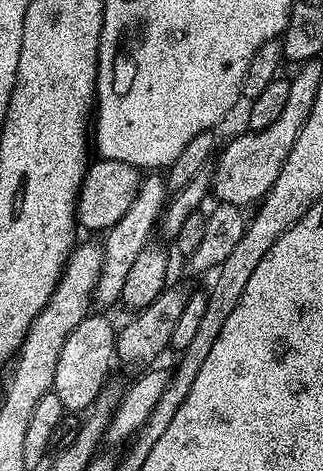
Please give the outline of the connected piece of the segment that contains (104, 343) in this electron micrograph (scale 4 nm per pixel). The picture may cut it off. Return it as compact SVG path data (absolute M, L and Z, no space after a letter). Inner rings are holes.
M88 313L87 318L81 320L81 324L77 324L77 328L73 328L73 332L69 332L65 346L61 348L61 354L57 356L57 366L53 376L53 392L61 400L63 407L71 412L86 411L94 404L98 394L109 382L107 373L111 370L111 361L114 363L117 358L115 352L116 327L111 327L109 319L102 318L101 315L95 313Z

